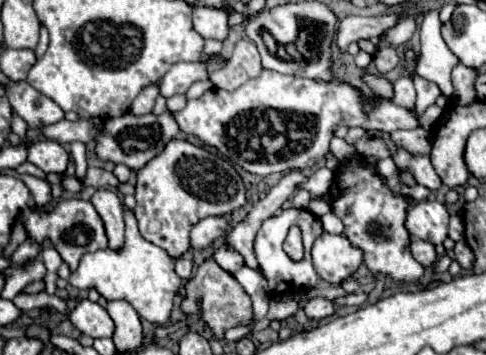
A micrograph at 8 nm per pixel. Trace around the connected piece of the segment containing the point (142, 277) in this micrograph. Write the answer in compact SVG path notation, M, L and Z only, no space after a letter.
M125 210L125 244L119 250L97 250L93 254L85 254L79 262L79 268L67 280L75 288L95 288L107 300L127 300L133 304L141 318L149 322L163 324L169 320L169 312L173 308L173 296L181 288L181 278L175 274L175 260L159 246L147 242L139 228L135 214Z

